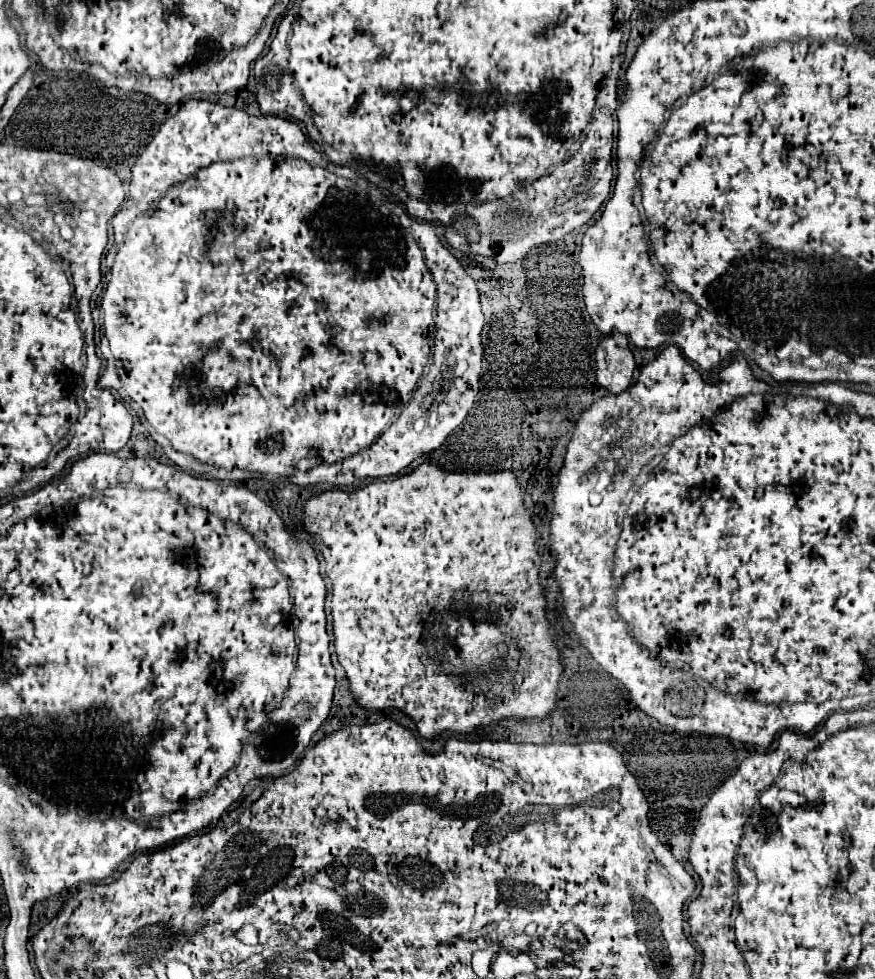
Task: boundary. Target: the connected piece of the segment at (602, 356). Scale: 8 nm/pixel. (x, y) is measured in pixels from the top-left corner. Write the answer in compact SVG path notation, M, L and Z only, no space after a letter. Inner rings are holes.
M613 332L599 344L595 352L597 360L597 386L605 388L609 394L625 392L631 386L635 360L629 350L627 336Z

